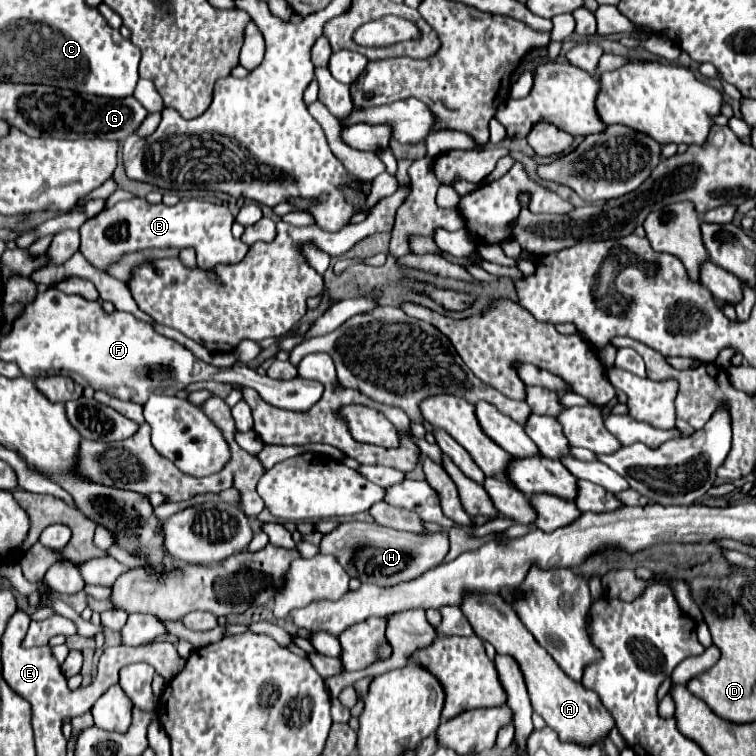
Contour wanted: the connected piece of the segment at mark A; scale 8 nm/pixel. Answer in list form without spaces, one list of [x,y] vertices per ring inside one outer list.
[[[471,594],[471,598],[463,598],[461,610],[481,640],[491,642],[499,654],[511,654],[519,662],[527,682],[533,712],[537,712],[545,724],[559,734],[559,740],[579,746],[603,744],[615,726],[615,718],[601,704],[595,692],[585,690],[579,682],[567,678],[549,652],[545,652],[533,634],[525,628],[513,606],[503,606],[503,602],[499,602],[499,594]]]

